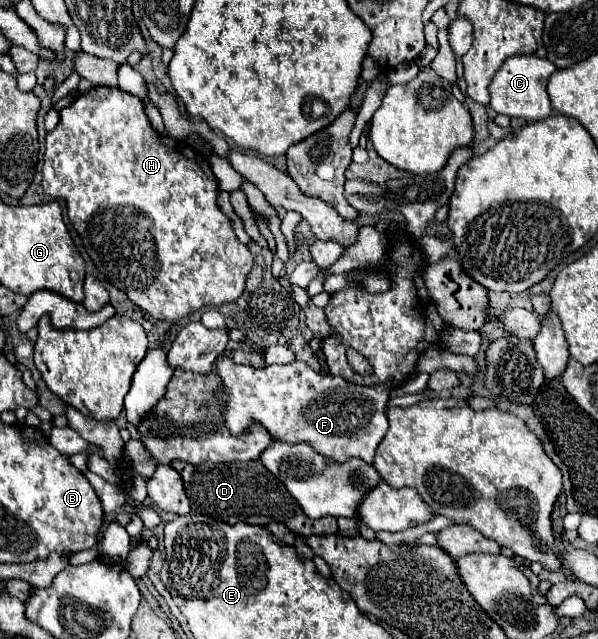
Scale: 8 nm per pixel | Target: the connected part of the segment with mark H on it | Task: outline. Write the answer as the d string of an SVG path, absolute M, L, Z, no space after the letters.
M91 88L89 92L77 96L67 108L61 110L61 120L57 124L57 128L53 132L47 134L45 138L45 164L43 164L43 190L49 192L55 198L63 198L67 202L67 216L71 220L71 226L77 230L77 234L83 240L83 246L87 250L87 254L91 256L93 264L97 266L97 270L115 286L115 288L123 288L123 292L129 296L129 300L133 304L137 304L143 312L151 314L155 320L165 320L165 322L177 322L193 312L197 312L203 306L219 306L219 304L227 304L237 300L243 294L245 288L245 278L253 266L253 258L251 252L247 250L245 244L241 244L233 230L231 230L231 222L229 218L219 210L217 206L217 180L211 172L211 166L207 162L207 158L199 152L193 150L193 146L189 146L187 142L179 142L167 136L157 134L145 112L143 112L143 102L133 96L133 94L125 94L119 88Z

